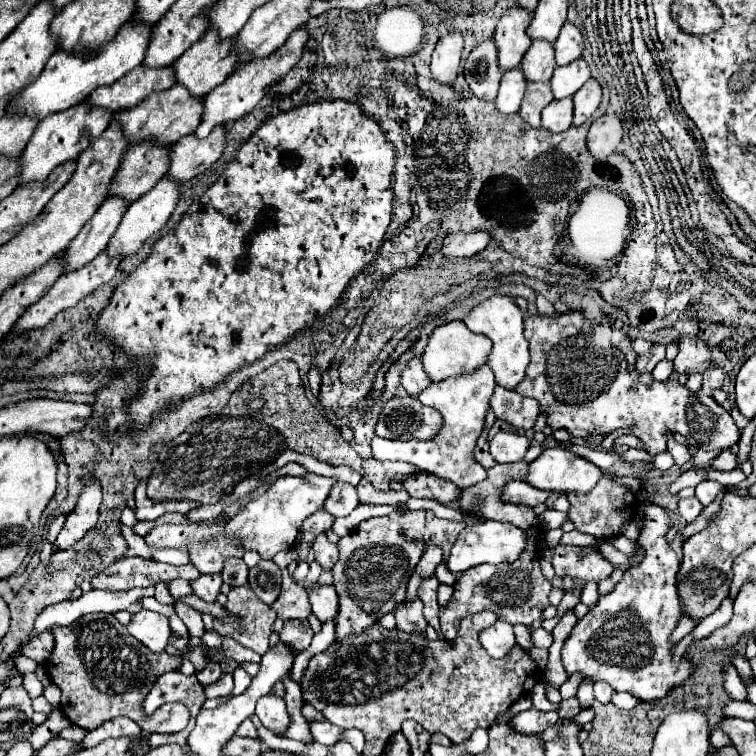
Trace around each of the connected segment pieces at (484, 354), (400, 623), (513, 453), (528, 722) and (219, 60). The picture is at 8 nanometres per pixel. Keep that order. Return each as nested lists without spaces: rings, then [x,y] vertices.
[[[456,320],[456,322],[446,322],[444,326],[440,326],[432,332],[428,346],[422,354],[422,362],[424,362],[424,370],[428,372],[432,382],[440,382],[450,376],[462,376],[462,374],[470,374],[470,372],[482,368],[486,364],[490,352],[492,352],[492,342],[486,336],[470,332],[464,322]]]
[[[416,598],[414,602],[410,602],[408,606],[396,610],[396,628],[400,628],[402,632],[414,634],[414,632],[426,630],[426,626],[428,626],[428,624],[426,624],[426,620],[424,620],[422,604],[420,604],[418,598]]]
[[[500,432],[492,438],[492,458],[500,464],[524,458],[530,440],[522,432]]]
[[[530,708],[530,710],[516,714],[510,720],[510,726],[512,726],[512,730],[516,730],[520,734],[534,734],[534,732],[538,734],[538,732],[542,732],[544,728],[548,728],[556,722],[558,722],[556,712],[540,712],[536,708]]]
[[[206,32],[192,48],[188,48],[174,64],[176,84],[184,86],[194,98],[206,96],[212,88],[222,84],[234,72],[232,54],[228,52],[232,40],[216,40],[216,32]]]

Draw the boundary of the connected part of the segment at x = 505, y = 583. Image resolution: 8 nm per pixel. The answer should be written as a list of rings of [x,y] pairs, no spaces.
[[[528,548],[528,552],[524,552],[524,556],[520,556],[520,560],[516,560],[514,564],[470,568],[468,572],[462,572],[454,586],[468,586],[468,602],[452,598],[444,608],[440,608],[440,628],[446,640],[454,640],[458,636],[460,620],[476,610],[494,610],[500,620],[508,620],[508,624],[512,626],[530,626],[532,622],[540,620],[544,606],[548,606],[548,594],[552,590],[550,580],[544,578],[538,564],[538,548]]]

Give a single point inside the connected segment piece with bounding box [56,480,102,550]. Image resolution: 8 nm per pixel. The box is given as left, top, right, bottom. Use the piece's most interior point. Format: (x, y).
(85, 515)

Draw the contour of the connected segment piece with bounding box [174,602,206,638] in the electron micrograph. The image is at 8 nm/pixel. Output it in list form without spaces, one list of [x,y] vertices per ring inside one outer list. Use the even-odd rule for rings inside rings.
[[[176,602],[174,608],[176,608],[176,614],[182,618],[182,622],[188,626],[190,636],[202,638],[204,632],[206,632],[206,630],[204,630],[204,624],[202,624],[202,616],[200,616],[196,610],[192,610],[190,606],[182,604],[182,602]]]

